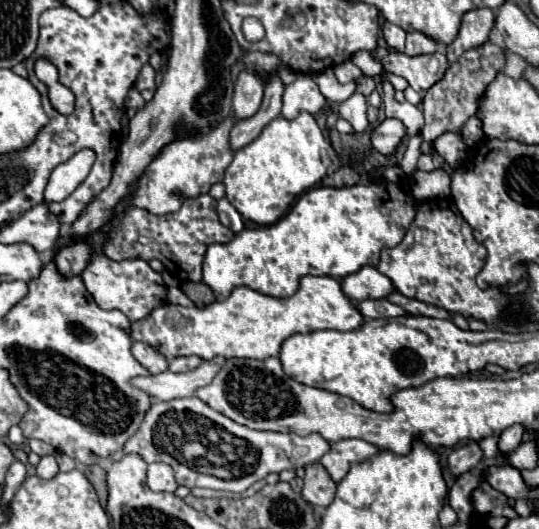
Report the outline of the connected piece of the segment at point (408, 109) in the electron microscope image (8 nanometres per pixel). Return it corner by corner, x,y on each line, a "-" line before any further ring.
383,81
383,105
387,118
401,119
405,123
408,135
413,136
413,131
420,131
423,129
424,117
423,112
417,109
411,103
397,103
393,97
395,89

